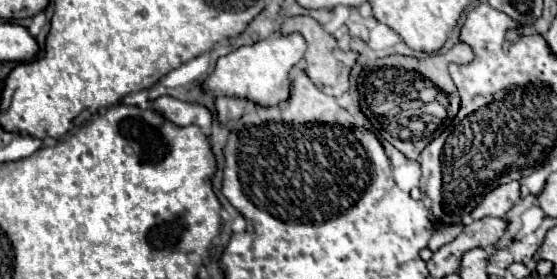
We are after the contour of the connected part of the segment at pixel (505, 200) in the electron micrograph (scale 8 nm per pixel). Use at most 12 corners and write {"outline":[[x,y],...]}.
{"outline":[[502,184],[484,196],[474,220],[502,218],[518,200],[520,184]]}

